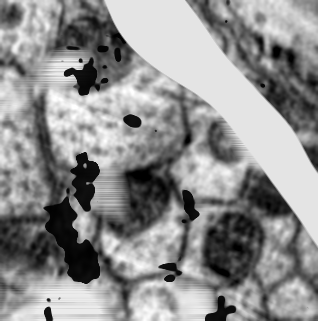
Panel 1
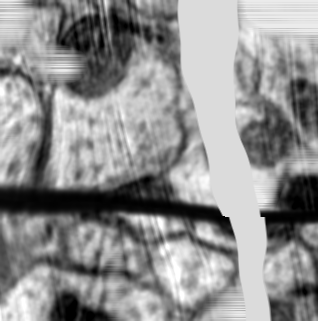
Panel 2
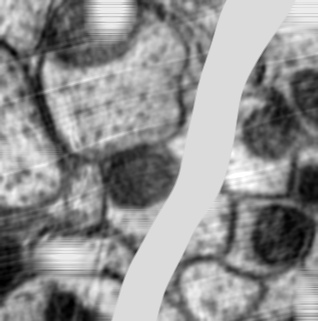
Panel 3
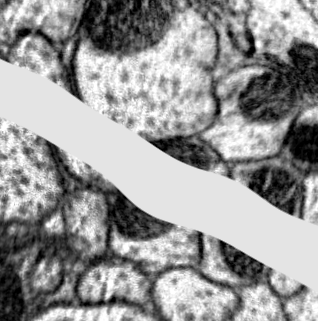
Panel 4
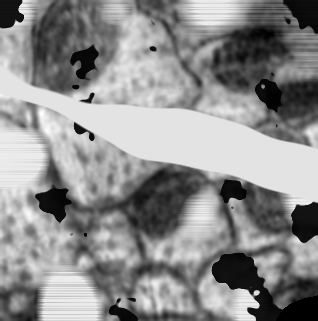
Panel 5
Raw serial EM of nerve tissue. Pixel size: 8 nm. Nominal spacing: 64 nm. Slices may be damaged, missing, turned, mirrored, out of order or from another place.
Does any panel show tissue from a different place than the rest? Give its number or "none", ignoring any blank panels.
none

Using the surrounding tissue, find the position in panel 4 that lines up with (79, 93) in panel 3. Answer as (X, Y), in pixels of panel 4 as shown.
(113, 80)

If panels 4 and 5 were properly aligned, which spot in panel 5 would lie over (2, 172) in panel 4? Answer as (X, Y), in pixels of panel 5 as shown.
(14, 241)

